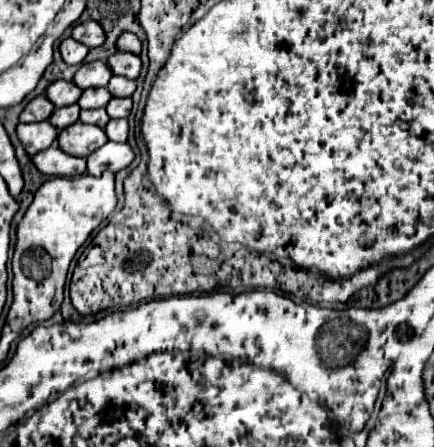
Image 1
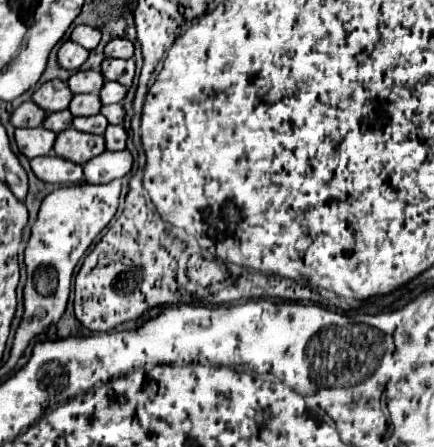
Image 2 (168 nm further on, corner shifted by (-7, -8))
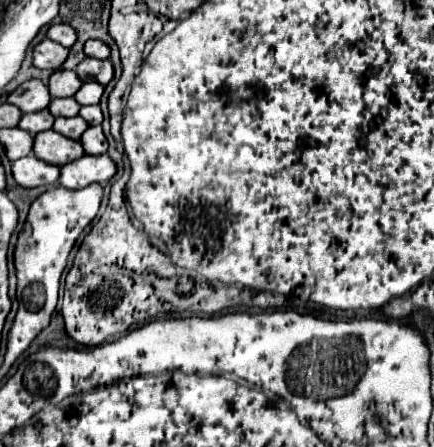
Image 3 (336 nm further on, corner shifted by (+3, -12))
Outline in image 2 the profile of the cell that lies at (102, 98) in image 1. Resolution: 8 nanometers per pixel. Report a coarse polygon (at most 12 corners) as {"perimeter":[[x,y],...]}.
{"perimeter":[[74,96],[70,112],[74,116],[100,114],[100,96]]}

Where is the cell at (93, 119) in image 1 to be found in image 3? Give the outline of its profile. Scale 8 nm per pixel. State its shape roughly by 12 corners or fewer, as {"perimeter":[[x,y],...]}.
{"perimeter":[[80,116],[56,118],[54,130],[80,140],[88,124]]}

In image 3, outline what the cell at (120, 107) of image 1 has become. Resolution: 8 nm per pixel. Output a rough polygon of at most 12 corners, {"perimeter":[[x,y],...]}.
{"perimeter":[[82,106],[80,116],[90,124],[102,122],[100,106]]}

